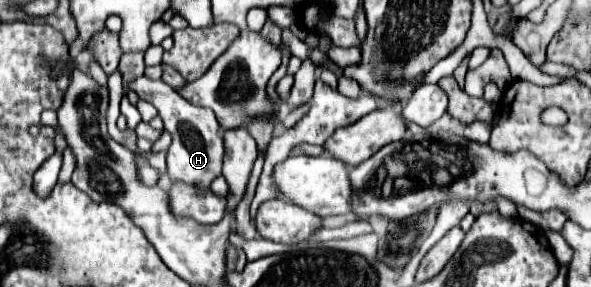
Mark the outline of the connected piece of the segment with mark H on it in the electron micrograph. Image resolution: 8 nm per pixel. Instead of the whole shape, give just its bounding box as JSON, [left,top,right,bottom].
[129,75,223,189]

